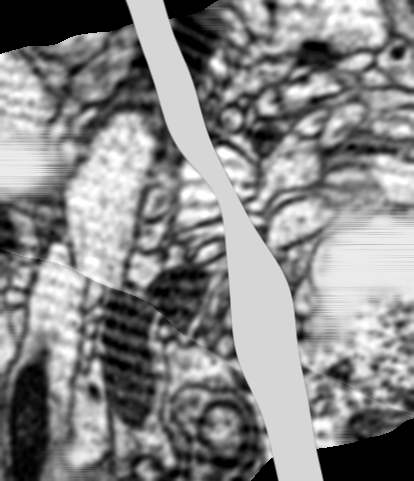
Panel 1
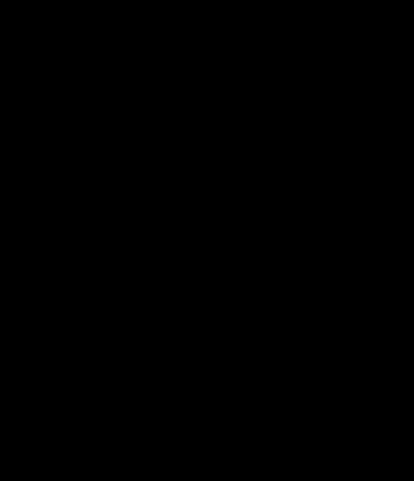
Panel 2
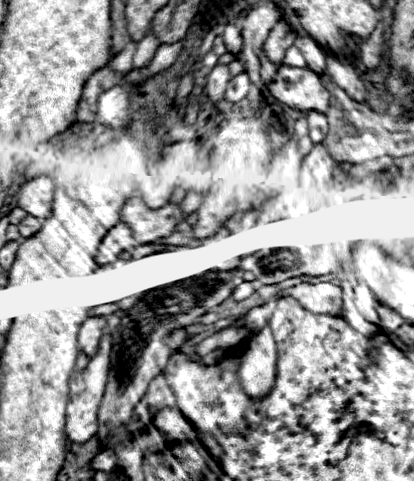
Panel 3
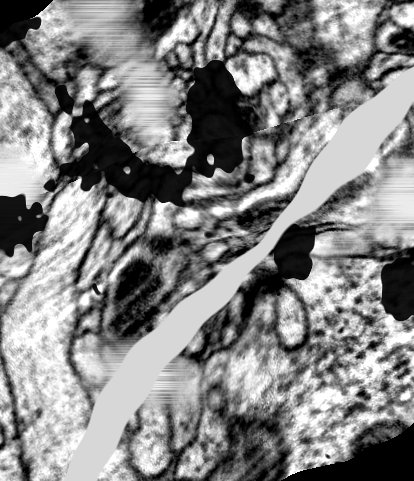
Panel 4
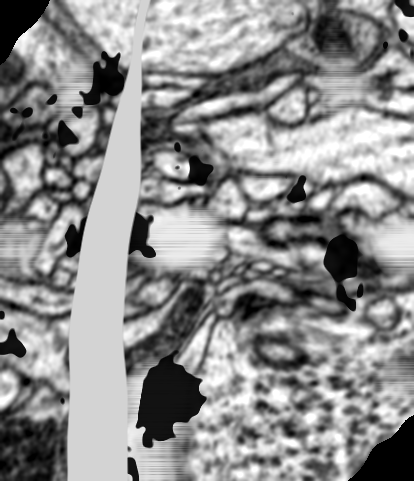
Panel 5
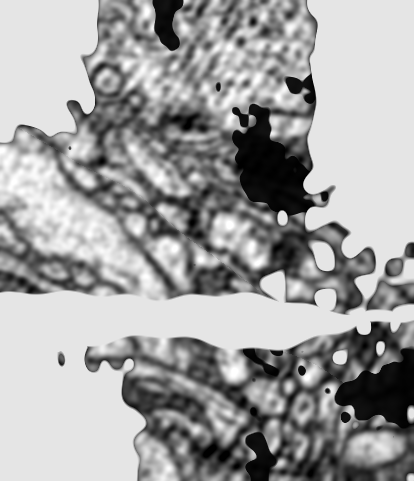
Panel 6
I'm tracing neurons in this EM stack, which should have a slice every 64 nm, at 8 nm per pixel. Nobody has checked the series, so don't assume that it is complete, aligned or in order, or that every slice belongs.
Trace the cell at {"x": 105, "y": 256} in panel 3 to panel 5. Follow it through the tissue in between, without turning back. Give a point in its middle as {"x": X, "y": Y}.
{"x": 264, "y": 188}

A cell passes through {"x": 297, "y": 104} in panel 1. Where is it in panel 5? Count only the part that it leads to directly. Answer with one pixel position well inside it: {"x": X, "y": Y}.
{"x": 59, "y": 235}

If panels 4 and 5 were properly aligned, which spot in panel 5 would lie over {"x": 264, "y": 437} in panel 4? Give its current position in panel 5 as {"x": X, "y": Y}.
{"x": 395, "y": 367}

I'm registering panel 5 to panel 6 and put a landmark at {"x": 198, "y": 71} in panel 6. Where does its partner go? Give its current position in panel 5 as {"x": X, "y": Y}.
{"x": 278, "y": 359}

